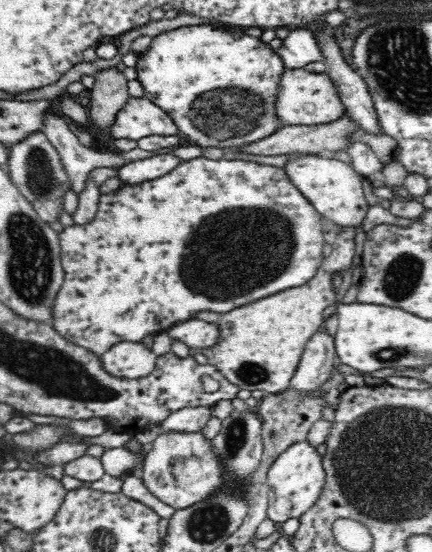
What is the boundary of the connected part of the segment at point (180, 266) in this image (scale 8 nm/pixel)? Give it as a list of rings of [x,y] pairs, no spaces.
[[[197,157],[189,161],[182,161],[168,174],[140,184],[122,184],[119,189],[109,194],[101,194],[98,210],[94,220],[83,225],[65,226],[59,232],[61,246],[61,265],[64,280],[60,290],[57,290],[51,313],[50,324],[60,333],[62,338],[101,356],[118,342],[143,341],[146,336],[165,332],[184,320],[196,319],[196,314],[202,310],[226,314],[242,304],[272,296],[286,288],[302,286],[316,276],[323,261],[324,232],[322,231],[322,215],[309,200],[290,182],[286,171],[282,167],[260,165],[243,159],[211,160]]]

